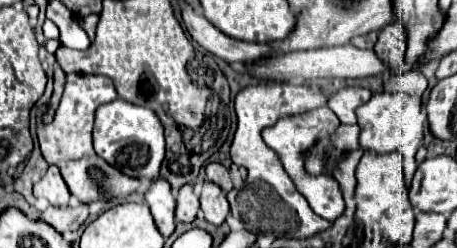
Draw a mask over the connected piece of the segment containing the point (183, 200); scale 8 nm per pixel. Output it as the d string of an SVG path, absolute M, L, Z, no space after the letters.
M183 185L177 193L177 209L175 209L175 217L177 221L187 221L191 223L193 217L197 217L199 211L199 199L193 191L193 185Z

